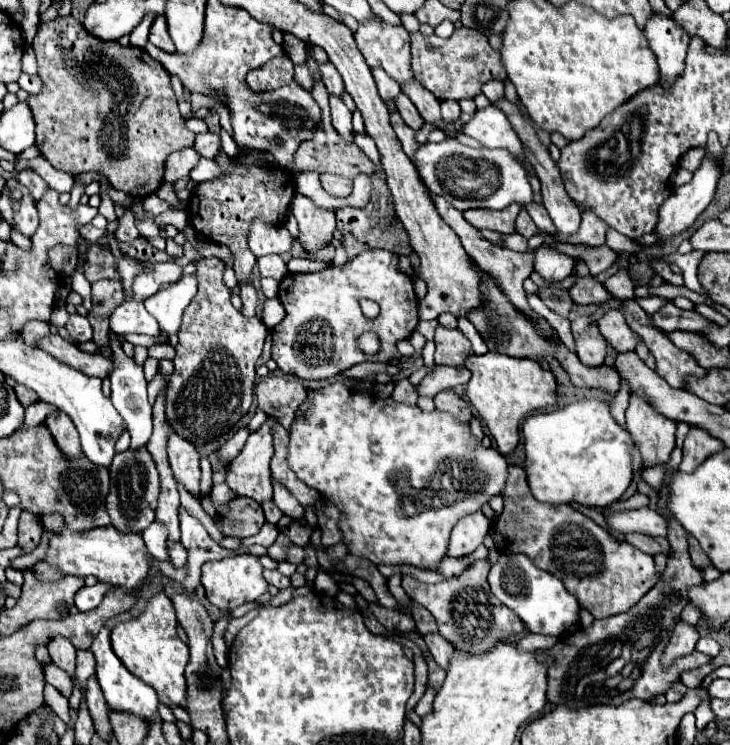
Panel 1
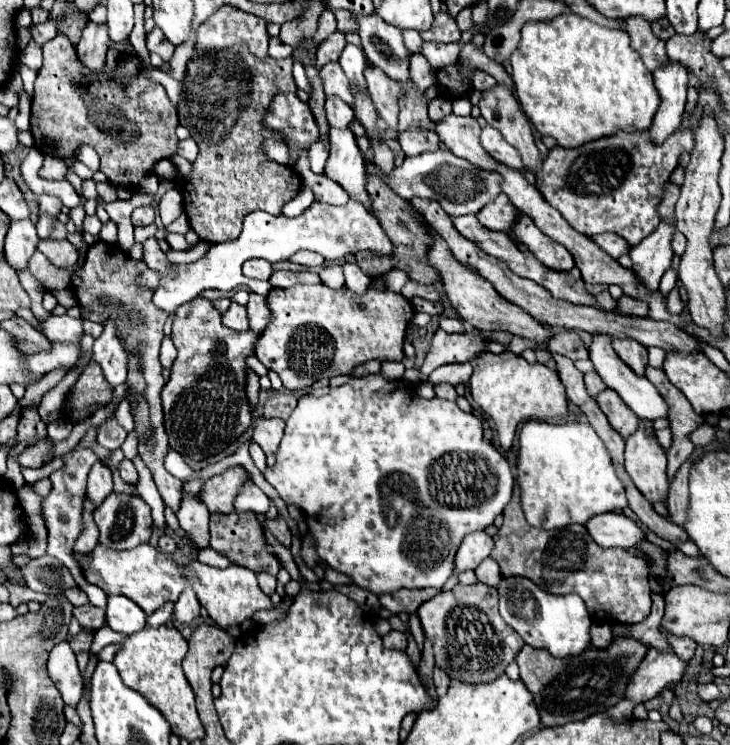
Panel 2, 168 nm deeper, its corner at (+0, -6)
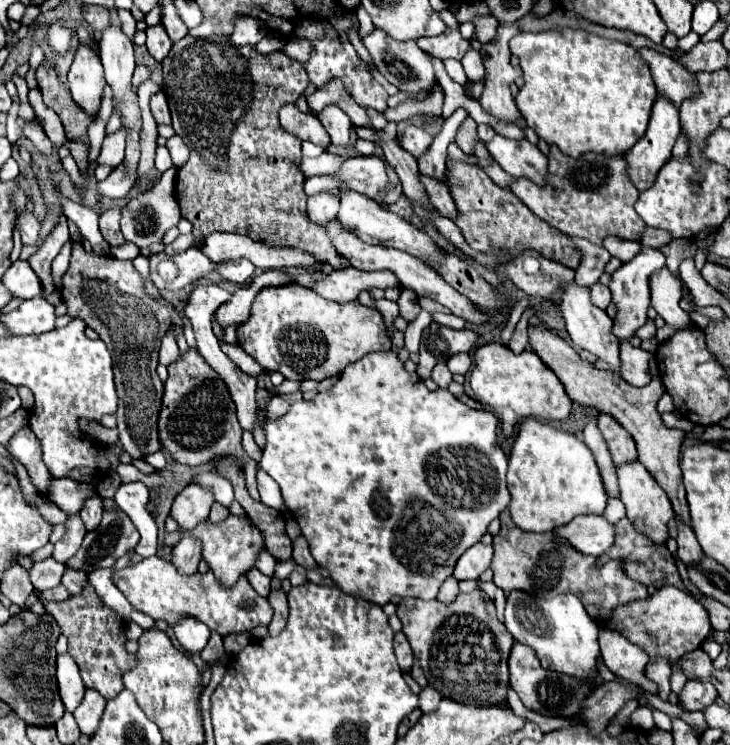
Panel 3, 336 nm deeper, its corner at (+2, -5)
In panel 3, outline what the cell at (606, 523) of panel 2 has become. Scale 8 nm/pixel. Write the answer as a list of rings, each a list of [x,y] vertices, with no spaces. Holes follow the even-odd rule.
[[[576,516],[570,524],[556,528],[556,534],[568,538],[576,550],[590,556],[602,556],[614,546],[616,526],[608,522],[604,516]]]

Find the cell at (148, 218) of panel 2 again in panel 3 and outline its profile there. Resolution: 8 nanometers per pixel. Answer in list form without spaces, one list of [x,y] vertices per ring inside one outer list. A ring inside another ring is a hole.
[[[168,170],[162,174],[162,180],[156,184],[152,192],[140,194],[138,198],[132,198],[124,208],[122,208],[122,234],[126,240],[134,242],[140,248],[146,248],[154,242],[160,242],[164,232],[180,222],[180,208],[178,202],[174,200],[174,178],[176,170]]]

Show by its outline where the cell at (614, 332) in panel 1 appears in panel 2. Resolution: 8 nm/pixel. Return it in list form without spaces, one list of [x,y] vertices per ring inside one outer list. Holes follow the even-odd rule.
[[[614,339],[612,341],[616,353],[624,359],[626,365],[630,365],[630,369],[634,369],[634,373],[644,375],[646,367],[648,367],[648,353],[646,347],[642,347],[638,341],[634,339]]]

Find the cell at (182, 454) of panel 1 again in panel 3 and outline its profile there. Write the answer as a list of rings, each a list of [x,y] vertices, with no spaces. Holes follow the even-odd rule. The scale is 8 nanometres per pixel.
[[[182,530],[182,540],[172,548],[172,562],[182,574],[194,574],[202,560],[202,542],[188,530]]]

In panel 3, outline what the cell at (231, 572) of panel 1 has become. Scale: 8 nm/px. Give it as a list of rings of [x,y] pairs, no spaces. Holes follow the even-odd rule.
[[[160,556],[142,558],[114,572],[112,582],[128,598],[134,610],[148,614],[154,620],[166,620],[170,626],[180,616],[188,614],[202,620],[210,630],[216,630],[220,636],[252,630],[258,624],[270,624],[274,614],[268,598],[256,594],[256,590],[250,586],[246,576],[240,576],[234,586],[226,588],[218,582],[212,570],[204,574],[194,572],[186,576],[180,574],[172,562],[166,562]]]

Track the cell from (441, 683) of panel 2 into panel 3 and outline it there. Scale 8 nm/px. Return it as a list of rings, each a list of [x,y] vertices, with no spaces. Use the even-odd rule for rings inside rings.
[[[426,686],[422,692],[420,692],[420,710],[422,712],[432,712],[438,708],[442,700],[442,694],[438,694],[432,686]]]

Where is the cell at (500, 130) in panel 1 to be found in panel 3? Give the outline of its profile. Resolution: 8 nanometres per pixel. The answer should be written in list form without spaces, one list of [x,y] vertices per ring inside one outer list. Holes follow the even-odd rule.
[[[496,134],[486,144],[490,156],[512,176],[526,176],[530,180],[536,180],[544,184],[546,178],[546,156],[538,150],[538,146],[532,146],[528,140],[510,140],[500,134]]]

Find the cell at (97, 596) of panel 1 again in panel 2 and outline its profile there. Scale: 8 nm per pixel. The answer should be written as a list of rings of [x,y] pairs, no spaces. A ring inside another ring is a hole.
[[[74,587],[74,589],[66,589],[66,591],[64,591],[64,597],[66,597],[74,607],[80,607],[80,605],[86,605],[86,603],[88,603],[86,593],[84,593],[82,589],[78,589],[78,587]]]

